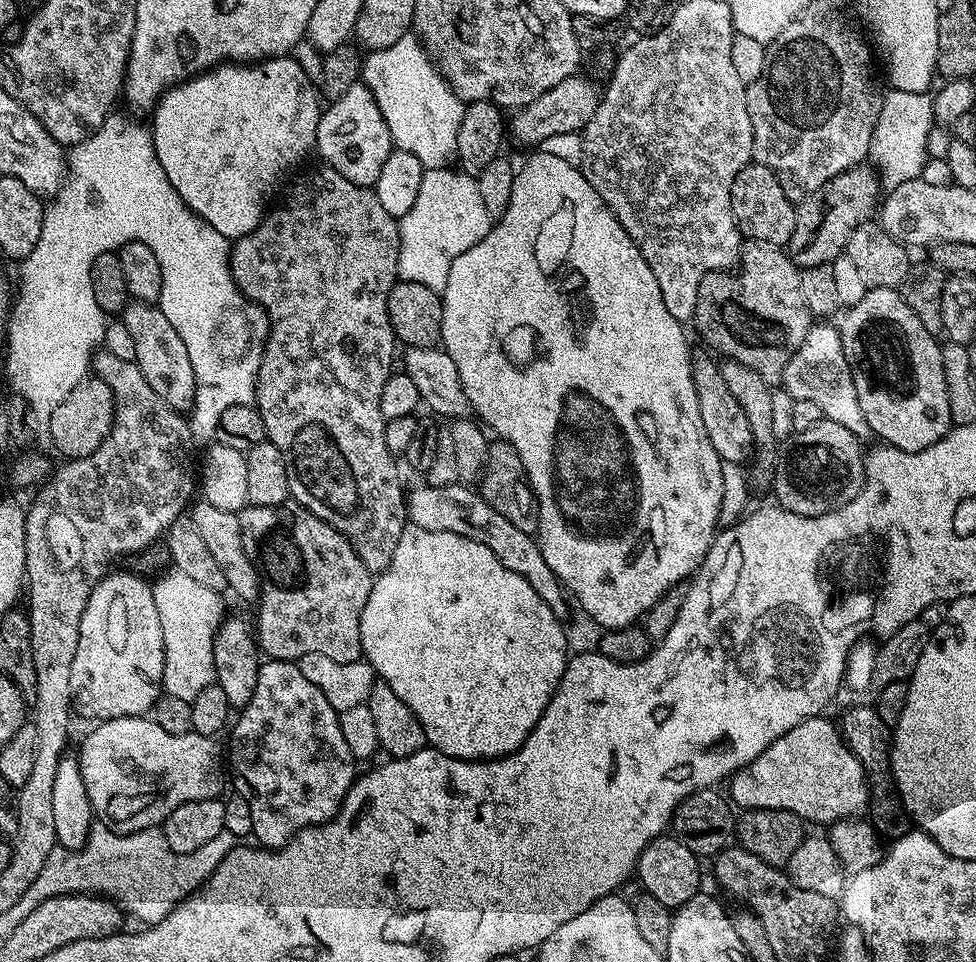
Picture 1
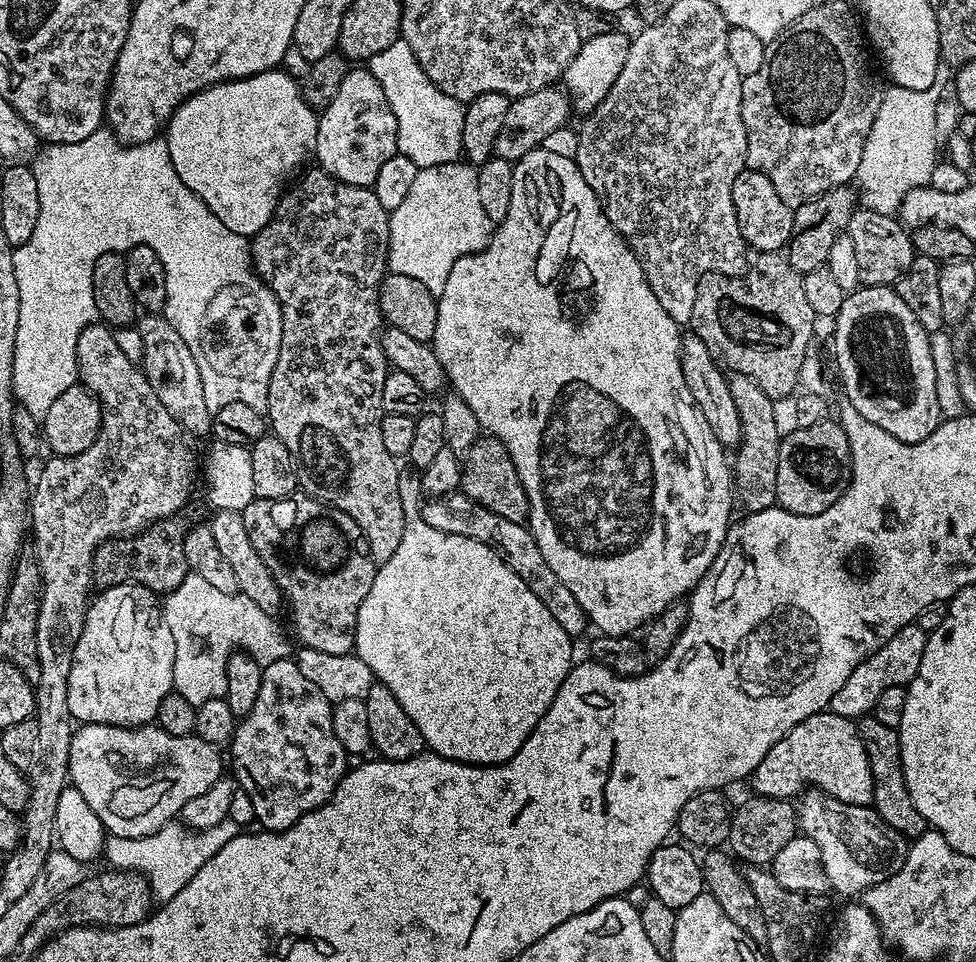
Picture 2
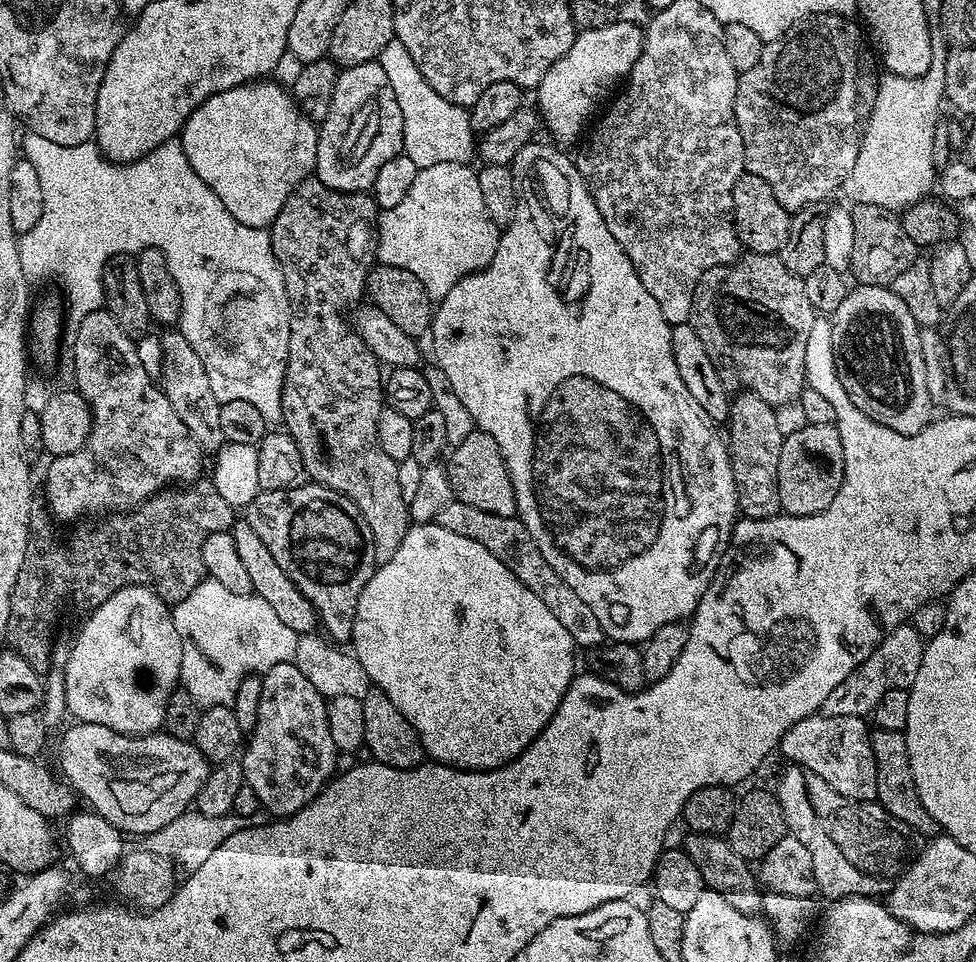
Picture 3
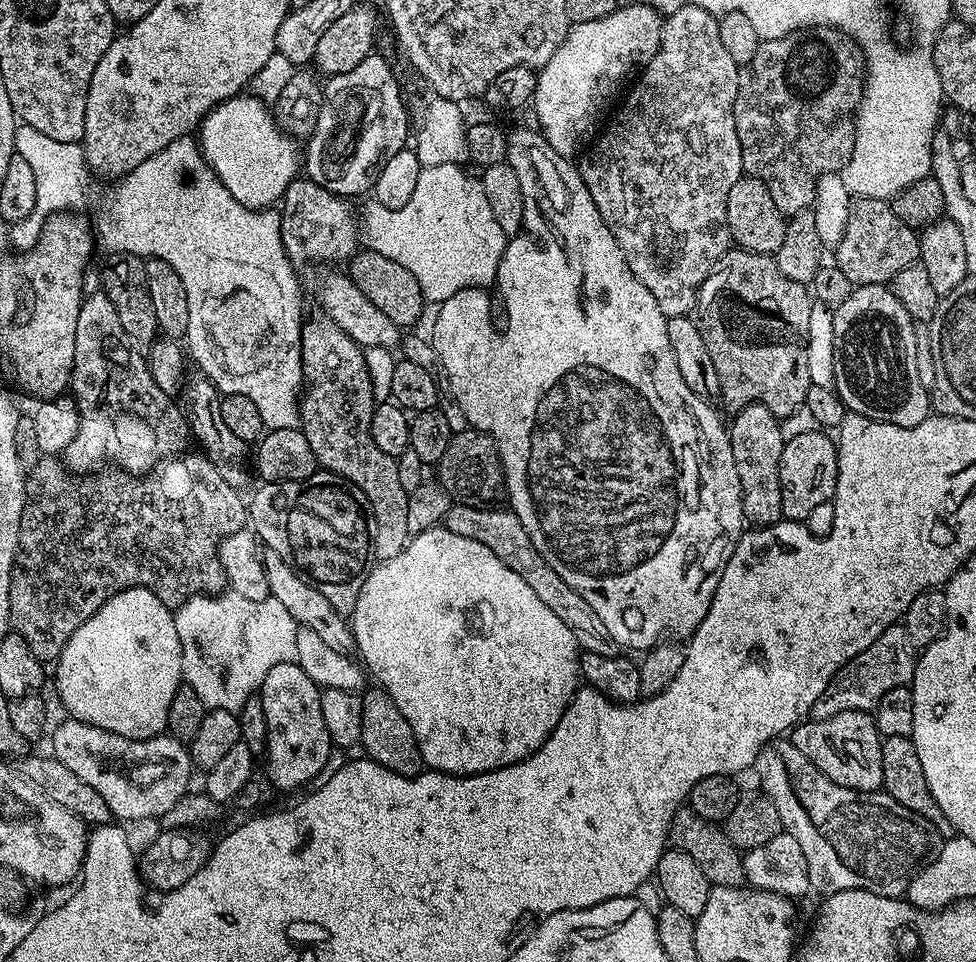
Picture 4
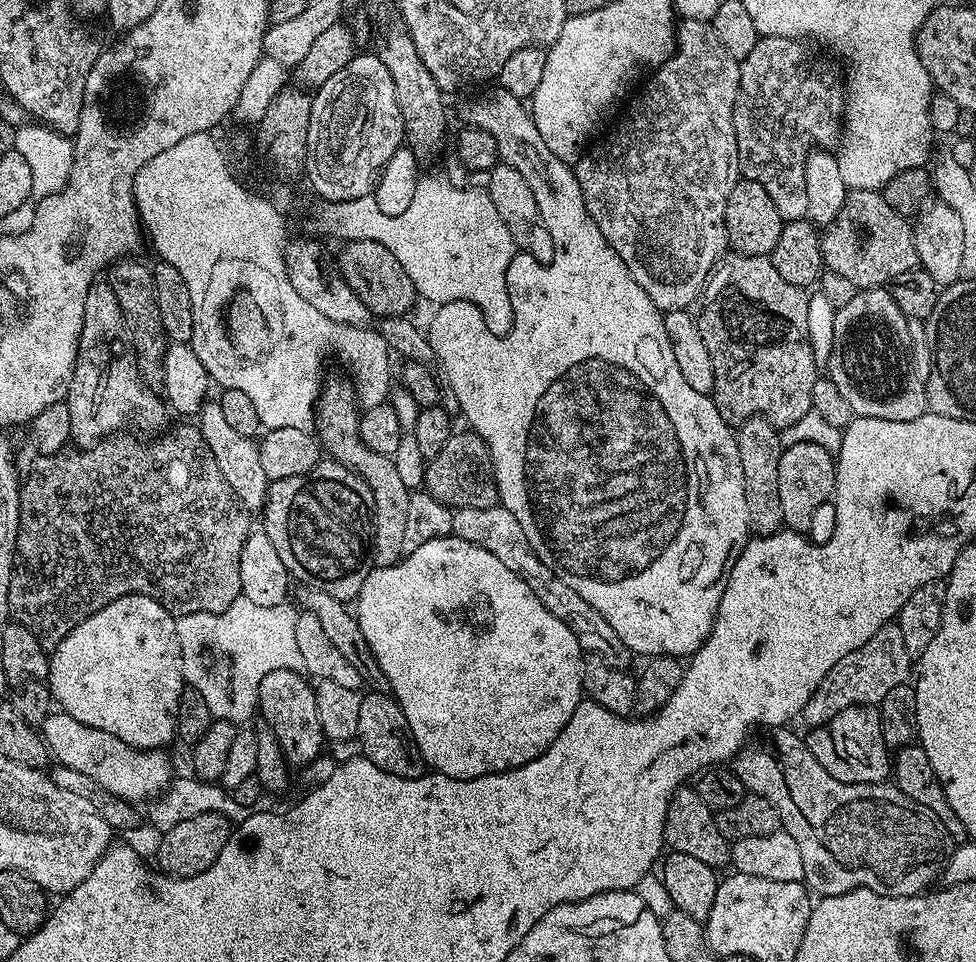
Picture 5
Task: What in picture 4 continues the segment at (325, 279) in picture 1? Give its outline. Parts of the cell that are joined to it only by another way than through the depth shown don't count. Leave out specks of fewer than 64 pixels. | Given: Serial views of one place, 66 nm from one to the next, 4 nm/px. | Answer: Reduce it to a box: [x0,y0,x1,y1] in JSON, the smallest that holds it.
[280,178,410,561]

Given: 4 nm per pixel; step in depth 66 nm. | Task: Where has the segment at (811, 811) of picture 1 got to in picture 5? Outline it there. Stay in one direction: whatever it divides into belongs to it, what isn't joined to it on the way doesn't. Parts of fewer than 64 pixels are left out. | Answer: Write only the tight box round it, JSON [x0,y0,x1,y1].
[806,704,890,784]

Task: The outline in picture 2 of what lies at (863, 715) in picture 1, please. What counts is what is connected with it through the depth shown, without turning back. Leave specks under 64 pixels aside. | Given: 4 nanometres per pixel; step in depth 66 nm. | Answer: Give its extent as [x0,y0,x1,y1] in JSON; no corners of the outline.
[859,714,929,838]

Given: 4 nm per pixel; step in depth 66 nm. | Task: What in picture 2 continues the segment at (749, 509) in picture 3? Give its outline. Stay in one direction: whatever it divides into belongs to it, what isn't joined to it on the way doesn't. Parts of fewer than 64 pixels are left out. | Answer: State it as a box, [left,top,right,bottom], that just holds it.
[728,374,782,513]

